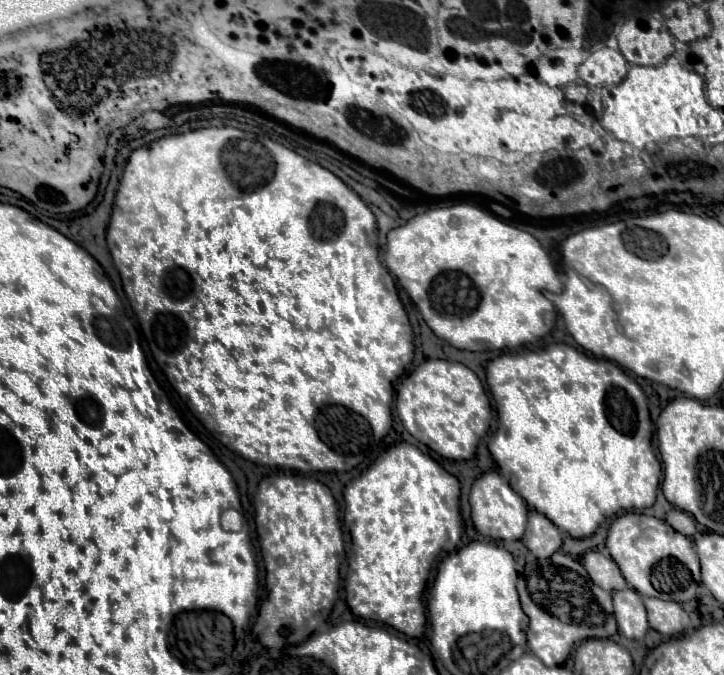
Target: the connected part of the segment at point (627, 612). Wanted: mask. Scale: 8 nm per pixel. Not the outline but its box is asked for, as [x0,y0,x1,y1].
[613,588,649,640]

